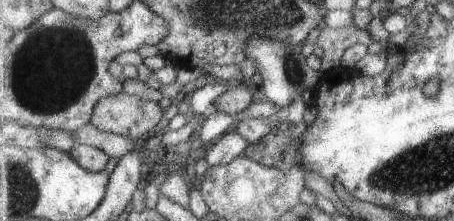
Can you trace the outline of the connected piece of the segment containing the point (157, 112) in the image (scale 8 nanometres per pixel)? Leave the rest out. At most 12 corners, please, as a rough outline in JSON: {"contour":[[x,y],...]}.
{"contour":[[127,93],[103,98],[91,124],[132,139],[157,130],[165,110]]}

